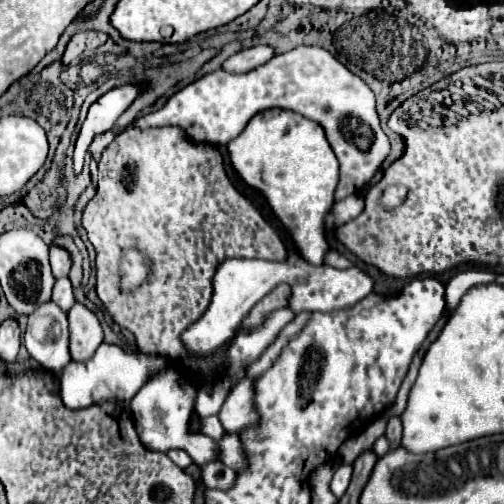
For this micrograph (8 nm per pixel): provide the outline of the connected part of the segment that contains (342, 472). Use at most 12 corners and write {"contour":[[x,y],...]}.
{"contour":[[340,465],[332,476],[330,490],[344,496],[353,474],[352,465]]}

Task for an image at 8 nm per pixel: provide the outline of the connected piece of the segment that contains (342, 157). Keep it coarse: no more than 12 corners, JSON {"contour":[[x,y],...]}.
{"contour":[[320,46],[244,74],[206,74],[138,128],[172,124],[224,146],[256,112],[324,128],[334,194],[390,152],[372,90]]}

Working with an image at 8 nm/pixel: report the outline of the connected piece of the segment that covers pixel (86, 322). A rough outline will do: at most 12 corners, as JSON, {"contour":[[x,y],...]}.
{"contour":[[76,302],[68,312],[72,360],[92,358],[104,338],[98,318]]}

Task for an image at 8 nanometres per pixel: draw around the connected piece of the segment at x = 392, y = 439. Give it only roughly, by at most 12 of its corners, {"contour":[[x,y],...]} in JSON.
{"contour":[[390,418],[386,438],[390,452],[400,446],[402,424],[400,418]]}

